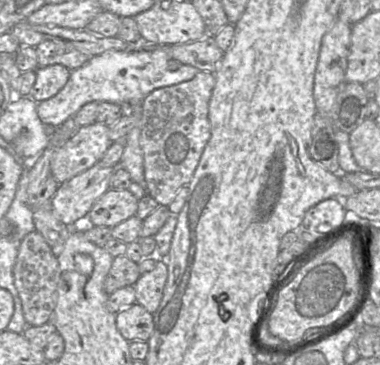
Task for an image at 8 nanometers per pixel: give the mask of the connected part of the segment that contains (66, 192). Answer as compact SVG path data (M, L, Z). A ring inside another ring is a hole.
M97 163L84 172L59 185L50 203L56 217L65 225L85 220L94 203L110 189L110 179L116 167L102 167Z

